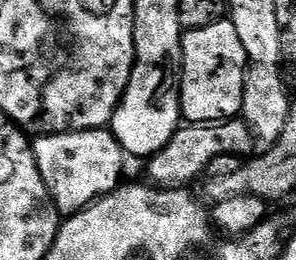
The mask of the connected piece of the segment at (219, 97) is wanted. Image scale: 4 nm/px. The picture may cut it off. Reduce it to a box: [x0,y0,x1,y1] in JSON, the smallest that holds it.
[181,19,245,126]

